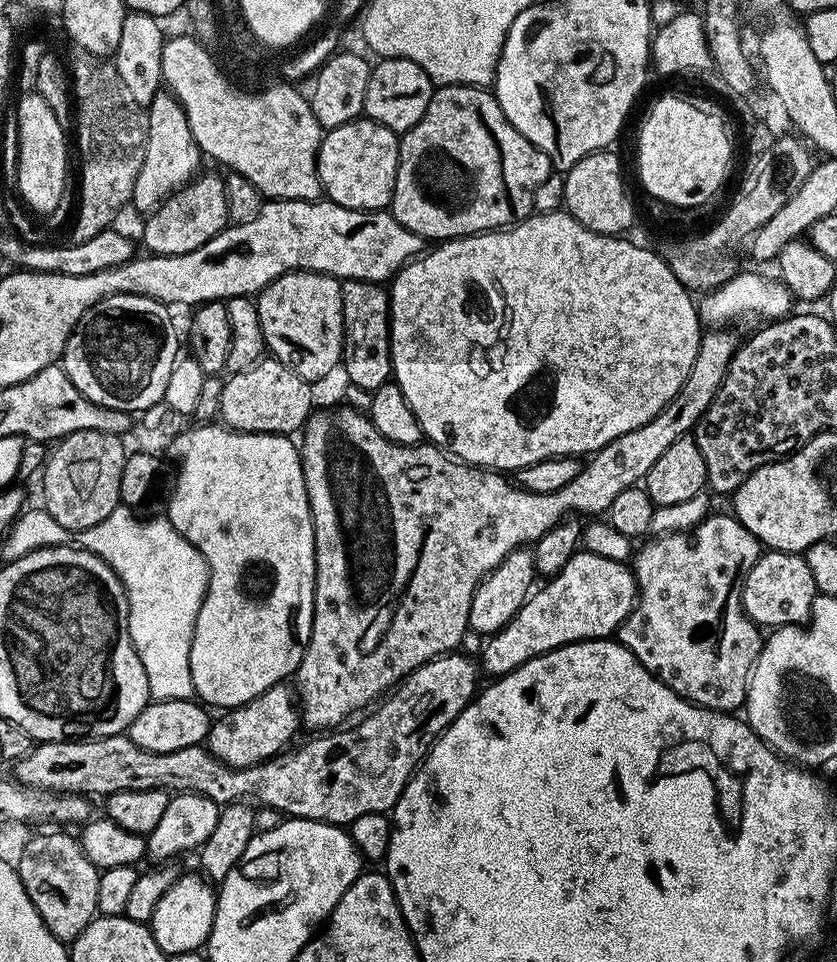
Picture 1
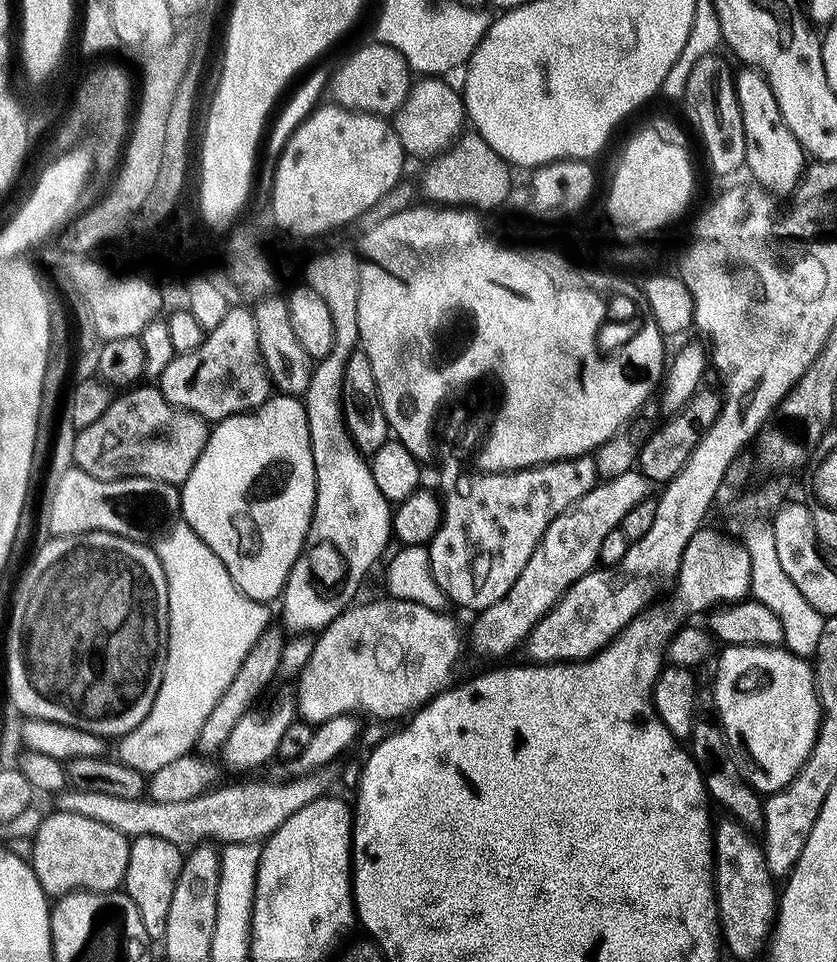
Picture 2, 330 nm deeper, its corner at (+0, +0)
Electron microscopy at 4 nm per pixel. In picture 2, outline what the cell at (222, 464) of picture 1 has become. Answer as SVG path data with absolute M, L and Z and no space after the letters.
M276 394L265 400L259 408L251 412L238 416L227 416L209 431L208 441L198 458L198 462L194 466L194 470L190 470L190 474L183 482L178 508L182 513L182 518L195 530L198 538L202 538L202 542L206 542L206 546L210 546L210 550L214 550L214 554L218 554L218 558L226 566L230 578L236 583L242 595L248 596L252 600L269 602L268 600L275 601L280 593L284 591L286 578L290 574L294 562L300 557L301 552L304 551L304 540L308 537L308 527L312 525L312 511L315 505L316 467L312 457L308 415L304 409L303 399Z

